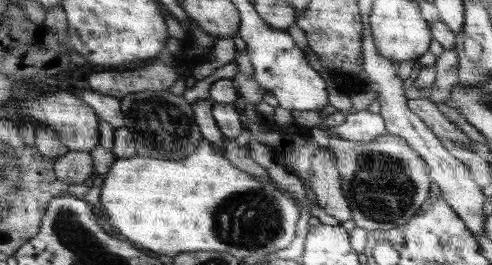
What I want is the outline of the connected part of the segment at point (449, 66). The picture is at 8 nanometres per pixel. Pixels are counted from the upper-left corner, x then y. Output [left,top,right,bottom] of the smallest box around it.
[431,49,459,102]

